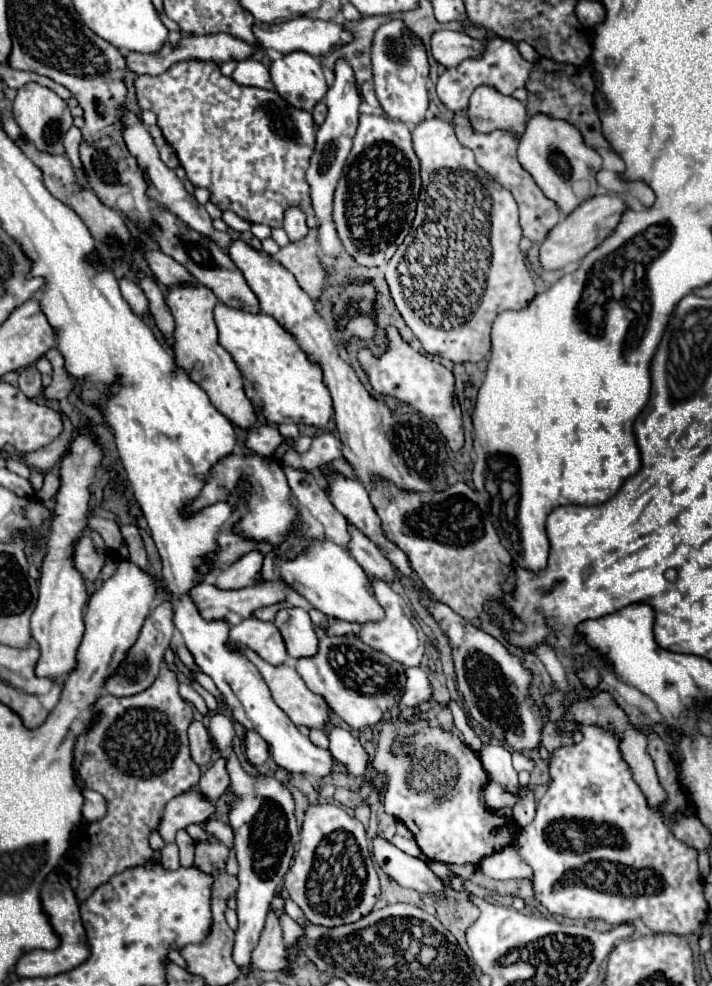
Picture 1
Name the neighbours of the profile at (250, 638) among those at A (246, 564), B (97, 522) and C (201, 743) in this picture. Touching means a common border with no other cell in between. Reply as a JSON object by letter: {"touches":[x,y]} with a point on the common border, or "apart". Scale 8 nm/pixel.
{"A":"apart","B":"apart","C":"apart"}

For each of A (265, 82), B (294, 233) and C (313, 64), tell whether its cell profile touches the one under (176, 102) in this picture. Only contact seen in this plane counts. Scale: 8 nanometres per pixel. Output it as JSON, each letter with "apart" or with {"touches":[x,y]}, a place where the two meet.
{"A":{"touches":[250,86]},"B":{"touches":[290,206]},"C":{"touches":[290,104]}}

